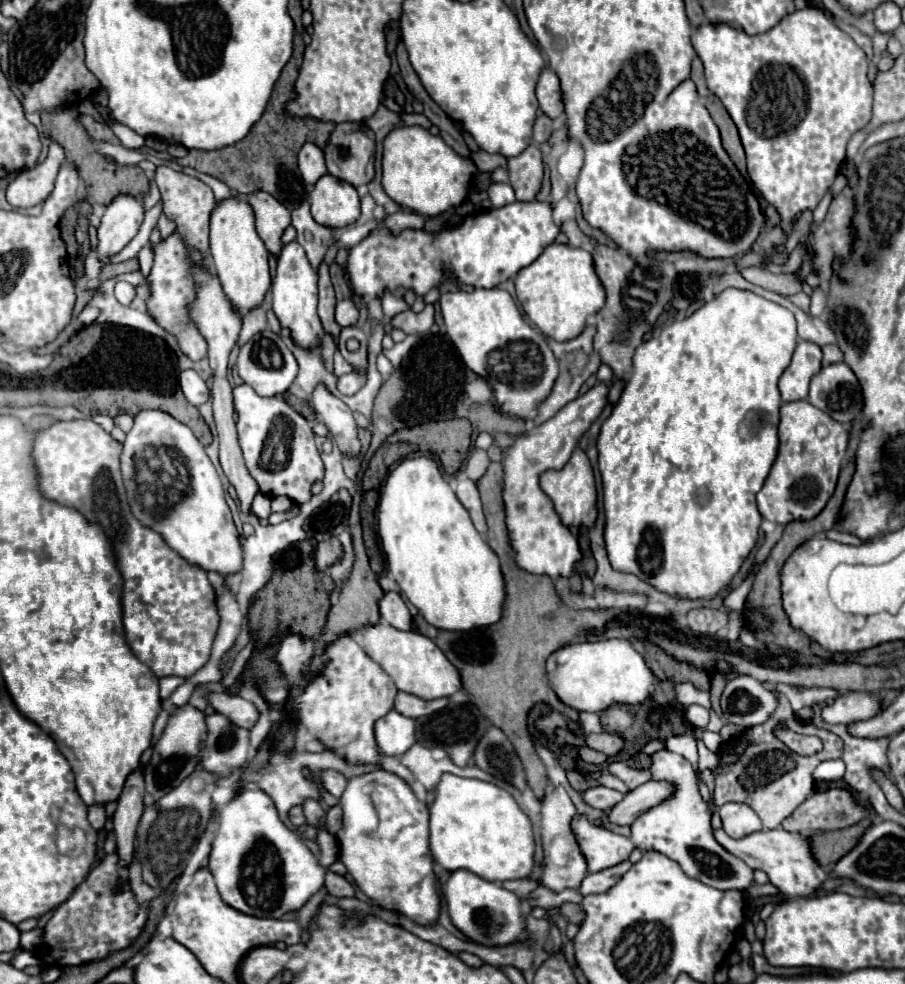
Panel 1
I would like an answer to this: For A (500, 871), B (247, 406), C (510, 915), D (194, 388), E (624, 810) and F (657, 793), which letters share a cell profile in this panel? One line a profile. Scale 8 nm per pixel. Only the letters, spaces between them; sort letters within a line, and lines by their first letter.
A
B
C
D
E F

